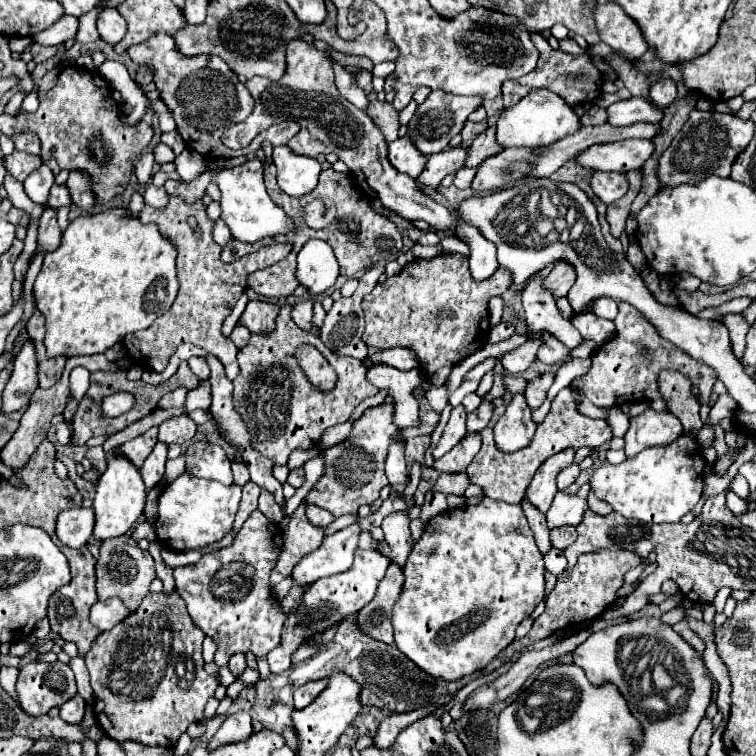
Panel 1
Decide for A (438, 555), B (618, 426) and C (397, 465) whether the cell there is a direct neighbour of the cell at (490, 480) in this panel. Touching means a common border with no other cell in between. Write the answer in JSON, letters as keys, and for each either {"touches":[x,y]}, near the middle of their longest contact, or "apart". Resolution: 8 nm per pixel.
{"A":{"touches":[502,500]},"B":{"touches":[609,427]},"C":"apart"}

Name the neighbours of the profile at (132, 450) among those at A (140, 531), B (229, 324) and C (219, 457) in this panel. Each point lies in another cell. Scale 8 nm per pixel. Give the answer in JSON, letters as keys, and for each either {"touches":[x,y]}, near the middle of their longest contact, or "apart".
{"A":"apart","B":"apart","C":"apart"}

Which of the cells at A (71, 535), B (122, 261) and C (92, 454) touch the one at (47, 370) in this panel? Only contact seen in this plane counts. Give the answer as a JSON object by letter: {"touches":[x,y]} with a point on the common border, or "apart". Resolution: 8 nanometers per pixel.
{"A":"apart","B":{"touches":[46,352]},"C":"apart"}

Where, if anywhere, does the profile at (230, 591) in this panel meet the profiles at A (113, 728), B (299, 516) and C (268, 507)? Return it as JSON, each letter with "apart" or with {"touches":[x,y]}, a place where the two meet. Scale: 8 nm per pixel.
{"A":{"touches":[188,613]},"B":{"touches":[276,561]},"C":{"touches":[267,516]}}

